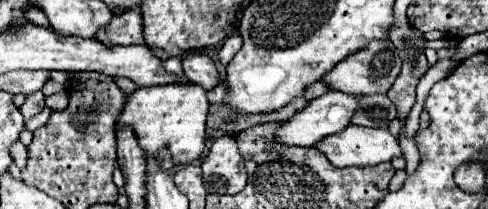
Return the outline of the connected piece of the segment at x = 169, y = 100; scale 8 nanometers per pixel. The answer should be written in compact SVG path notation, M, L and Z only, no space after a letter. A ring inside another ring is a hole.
M171 83L137 89L129 95L121 123L131 123L145 153L157 155L165 169L195 161L205 147L205 119L209 113L207 91L193 83Z

